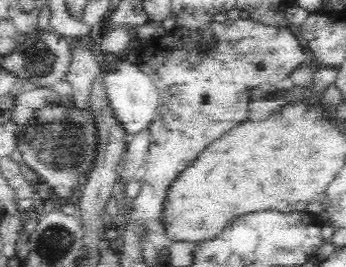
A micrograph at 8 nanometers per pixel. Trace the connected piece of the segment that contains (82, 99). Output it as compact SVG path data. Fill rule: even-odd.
M85 38L71 41L72 60L69 64L67 81L71 87L70 95L75 98L77 108L90 107L90 85L102 72L100 64L93 53L93 45Z

